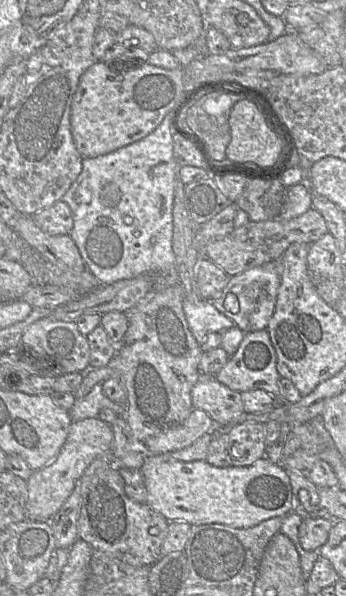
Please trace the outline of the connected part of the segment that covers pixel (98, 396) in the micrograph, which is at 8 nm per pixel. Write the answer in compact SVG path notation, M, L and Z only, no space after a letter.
M97 383L84 397L76 400L69 411L73 421L87 418L99 418L99 412L103 408L109 408L127 421L127 407L111 401L103 392L103 383Z

